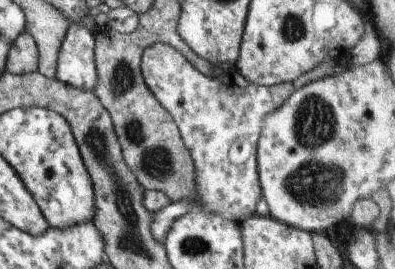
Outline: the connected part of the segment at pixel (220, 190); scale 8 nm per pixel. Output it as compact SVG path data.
M153 43L145 47L141 52L140 67L145 86L154 99L157 99L158 103L168 111L176 124L182 143L185 143L188 148L193 163L194 191L196 191L192 201L182 199L180 203L169 203L153 213L150 235L156 241L162 242L166 231L170 229L170 223L180 215L194 210L214 212L237 223L255 215L254 207L262 197L256 166L256 146L260 137L262 117L266 117L266 113L276 111L294 93L295 88L292 83L286 82L273 86L254 85L248 83L242 75L238 75L235 66L218 77L212 77L209 73L199 72L178 51L163 43Z

